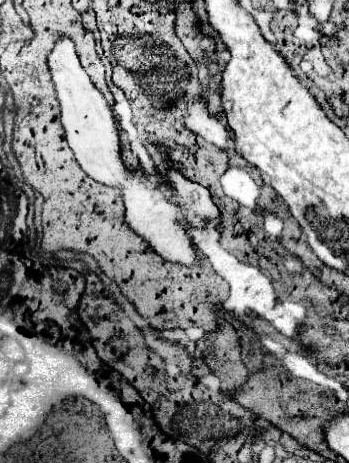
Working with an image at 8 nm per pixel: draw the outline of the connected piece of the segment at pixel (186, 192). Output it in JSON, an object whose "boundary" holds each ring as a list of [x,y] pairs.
{"boundary":[[[61,35],[57,39],[57,43],[47,55],[47,65],[61,107],[61,125],[65,129],[67,143],[77,163],[83,167],[83,171],[91,179],[121,191],[123,205],[127,209],[125,213],[127,223],[139,237],[143,237],[143,241],[151,251],[159,253],[159,257],[163,257],[165,261],[173,261],[183,267],[201,267],[201,259],[195,255],[197,247],[193,243],[195,229],[191,227],[191,217],[197,217],[203,223],[203,227],[219,229],[221,211],[211,201],[211,193],[203,185],[183,177],[183,173],[175,169],[175,163],[165,151],[161,153],[165,161],[165,169],[161,173],[163,179],[161,185],[153,183],[141,165],[131,169],[125,163],[121,131],[117,127],[115,115],[109,103],[105,101],[105,97],[101,95],[101,91],[87,75],[85,67],[81,65],[71,37]]]}

